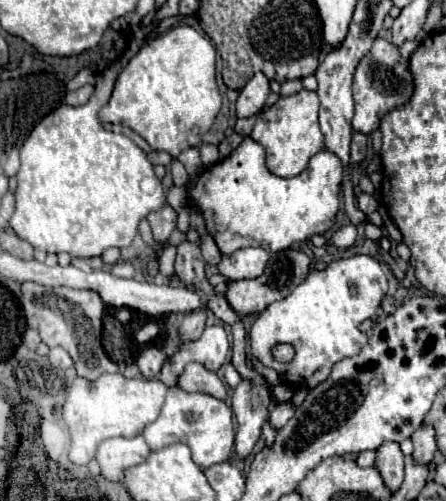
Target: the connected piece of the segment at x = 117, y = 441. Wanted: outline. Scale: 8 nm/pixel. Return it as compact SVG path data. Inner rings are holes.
M142 436L134 438L112 438L98 444L96 462L100 464L102 476L108 480L122 480L126 468L146 460L150 448Z

